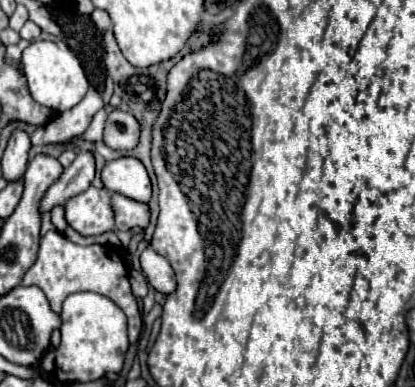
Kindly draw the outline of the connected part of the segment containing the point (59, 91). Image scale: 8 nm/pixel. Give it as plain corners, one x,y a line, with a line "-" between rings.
32,41
24,51
22,51
22,73
28,83
28,91
32,99
44,107
50,107
54,111
66,111
72,109
82,101
82,97
88,91
88,79
82,69
80,59
62,43
56,41

